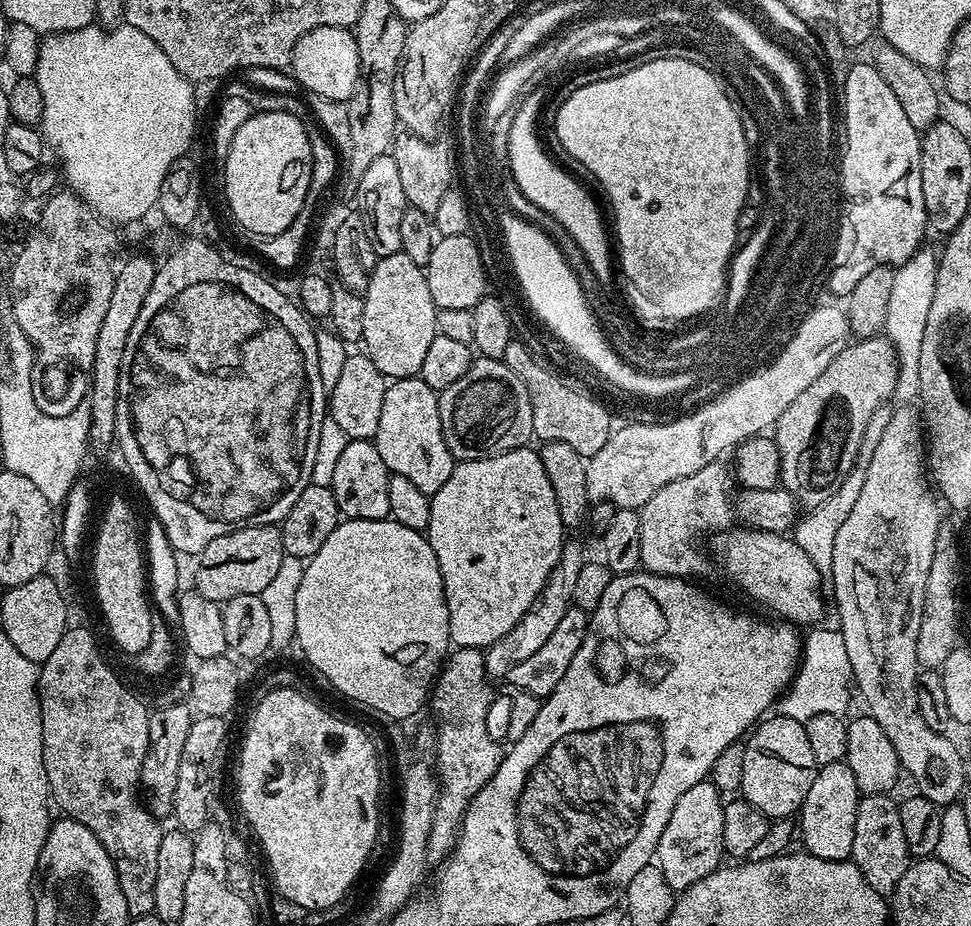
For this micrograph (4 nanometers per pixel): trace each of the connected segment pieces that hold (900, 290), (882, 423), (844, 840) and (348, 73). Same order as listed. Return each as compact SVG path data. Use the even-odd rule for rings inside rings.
M921 246L905 264L895 269L890 302L886 302L884 332L894 346L896 362L900 365L894 396L904 406L911 405L920 395L918 357L922 354L922 334L926 330L926 317L930 315L930 305L934 303L934 282L939 265L937 253L932 253L928 246Z
M888 404L880 405L867 422L866 434L862 436L862 442L859 444L858 454L856 455L856 465L847 475L846 482L842 482L838 490L826 502L805 513L806 516L803 515L794 526L793 540L798 546L802 547L802 550L806 551L822 578L831 577L833 572L835 535L838 534L838 529L842 527L843 522L846 522L846 518L850 516L850 511L858 502L859 491L862 490L862 485L865 482L866 470L869 468L870 460L878 448L879 439L882 438L882 431L885 430L894 411L893 407L889 406Z
M846 762L823 765L798 813L798 836L804 839L803 851L827 860L849 859L854 846L854 818L858 818L861 795L858 782L854 782L854 770L850 770Z
M318 26L310 30L310 34L304 34L298 40L298 46L294 46L290 72L296 75L296 80L304 87L305 93L313 92L322 94L322 98L351 101L362 84L355 35L349 29L338 26Z

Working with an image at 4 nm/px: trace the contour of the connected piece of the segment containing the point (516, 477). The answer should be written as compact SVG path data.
M532 446L515 448L506 454L498 454L494 458L482 458L481 460L461 460L456 465L456 469L446 478L446 483L442 490L438 490L430 497L430 522L426 533L430 546L434 550L434 558L438 558L438 570L442 574L444 583L444 597L448 607L448 621L450 630L448 631L449 641L456 648L479 648L487 650L502 634L510 634L514 626L529 612L540 597L540 592L546 586L554 566L558 566L558 558L562 554L566 543L566 529L562 518L558 514L558 498L554 494L554 486L550 486L550 478L546 478L546 466L542 466L542 458L539 451Z

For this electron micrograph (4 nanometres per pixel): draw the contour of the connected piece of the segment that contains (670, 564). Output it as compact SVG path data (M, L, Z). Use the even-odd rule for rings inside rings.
M720 462L711 464L698 470L698 474L690 474L662 486L662 490L658 490L658 494L639 509L642 522L640 568L643 571L685 578L700 578L696 576L707 574L710 556L700 549L704 532L717 534L731 529L734 524L734 476L722 465Z

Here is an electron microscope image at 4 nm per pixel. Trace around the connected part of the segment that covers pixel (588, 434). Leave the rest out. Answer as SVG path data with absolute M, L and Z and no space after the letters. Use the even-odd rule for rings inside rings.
M516 338L510 342L510 346L506 346L503 362L514 370L514 374L518 374L518 378L522 378L522 382L526 382L526 394L530 394L530 410L534 414L532 435L537 441L566 442L566 446L574 446L574 450L585 458L598 454L598 450L606 446L614 431L612 412L607 405L596 405L578 396L569 387L564 387L555 376L549 375L529 359L528 352L519 346Z

